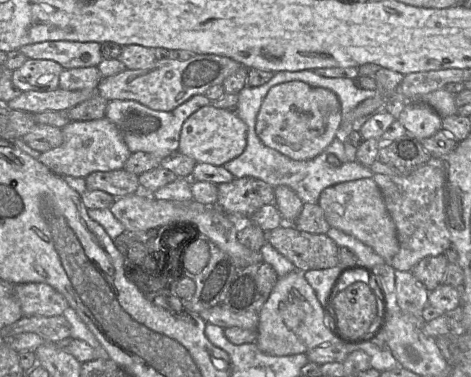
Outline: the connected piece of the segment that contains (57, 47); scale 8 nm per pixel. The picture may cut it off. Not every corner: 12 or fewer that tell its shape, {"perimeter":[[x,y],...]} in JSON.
{"perimeter":[[43,41],[19,49],[64,69],[97,66],[98,42]]}

